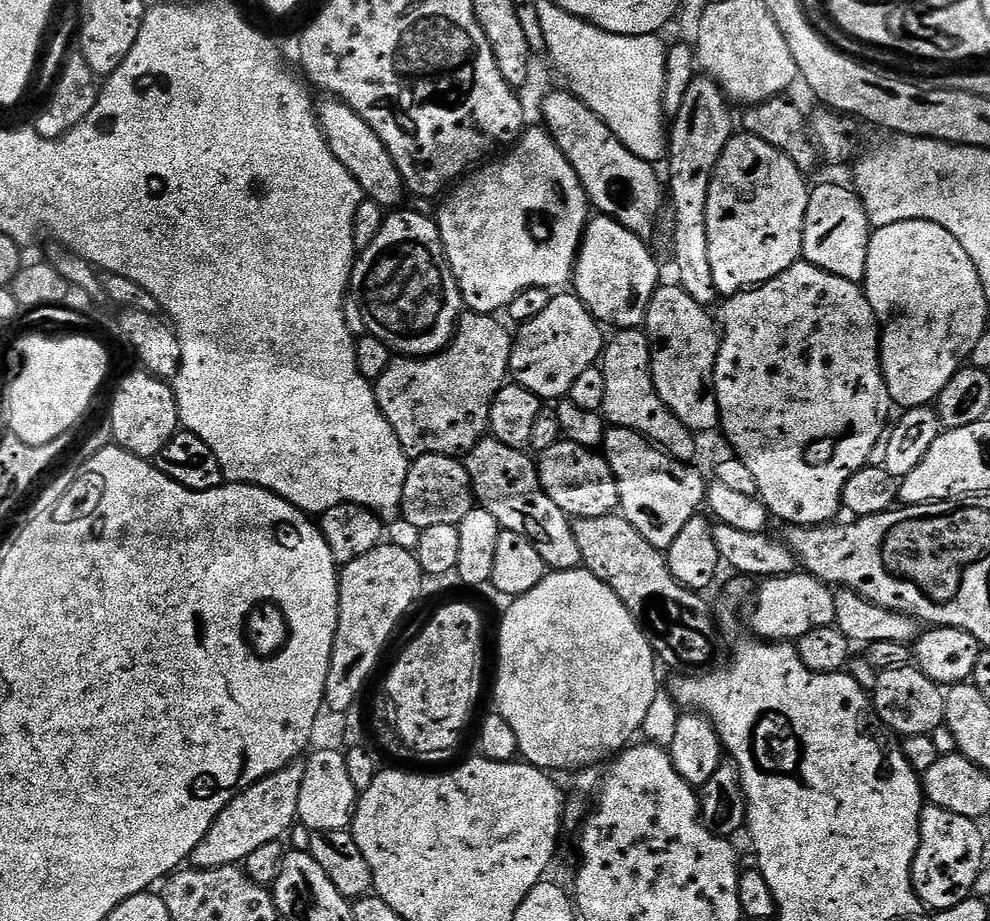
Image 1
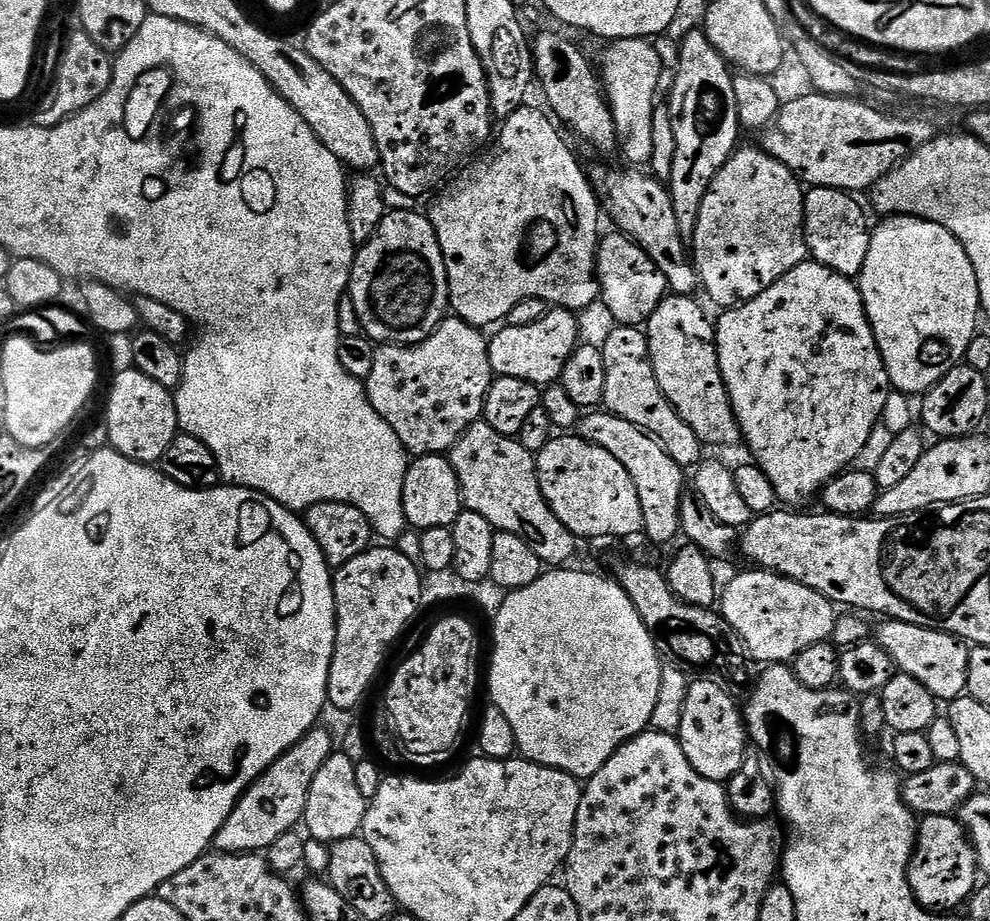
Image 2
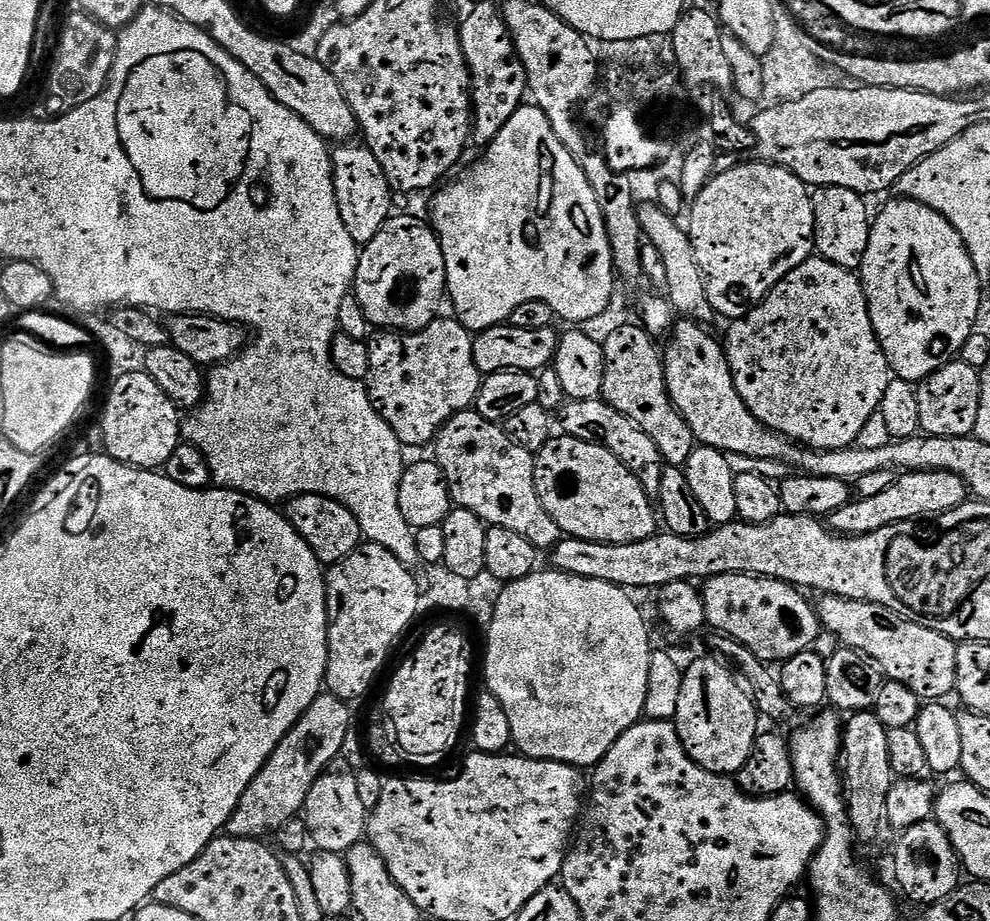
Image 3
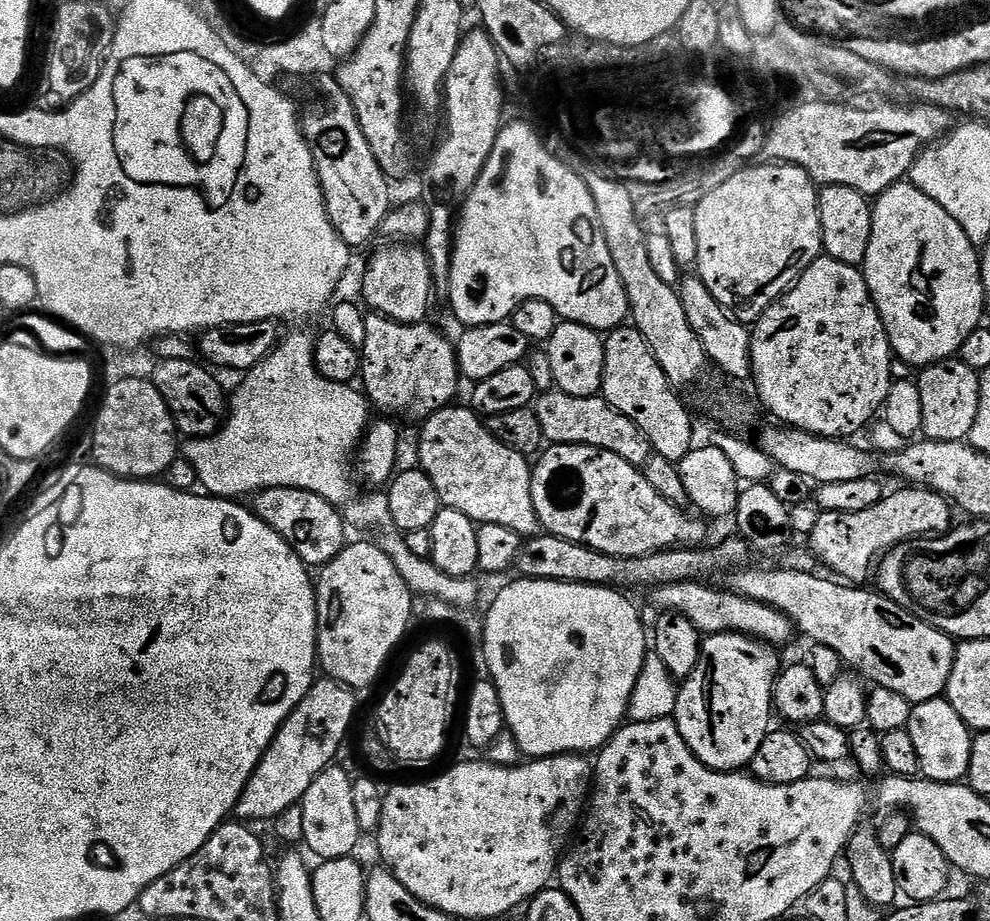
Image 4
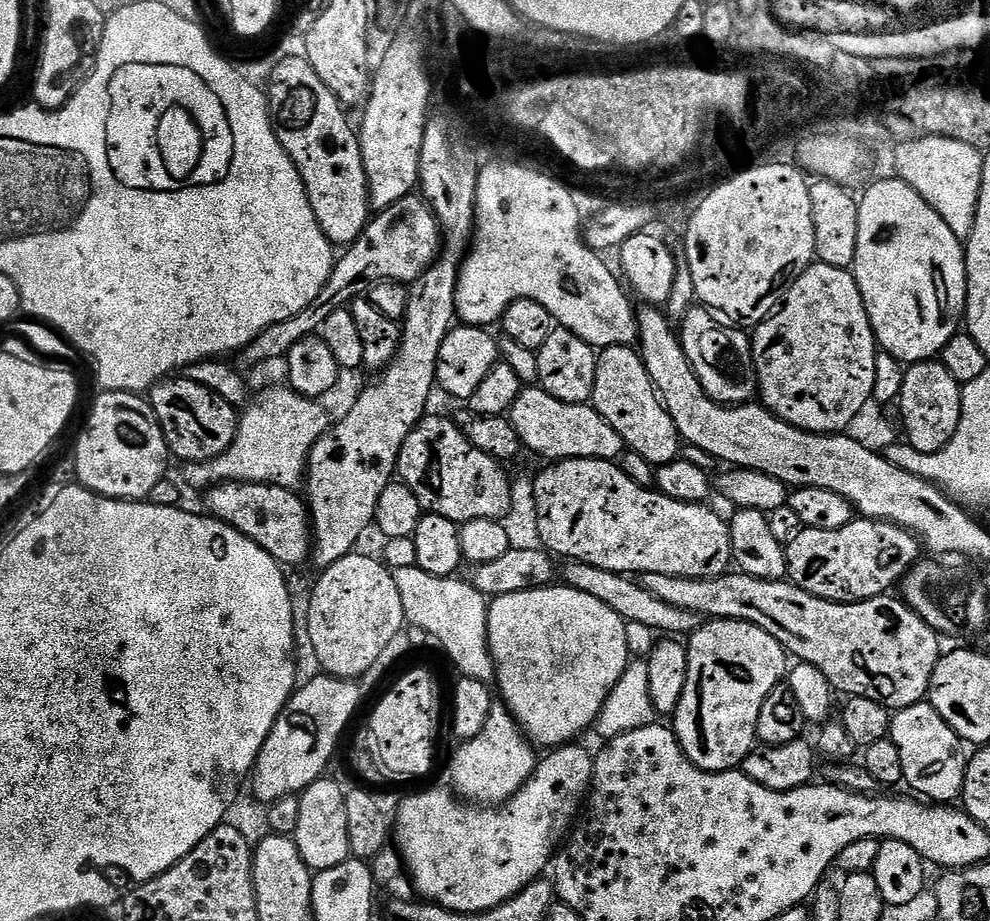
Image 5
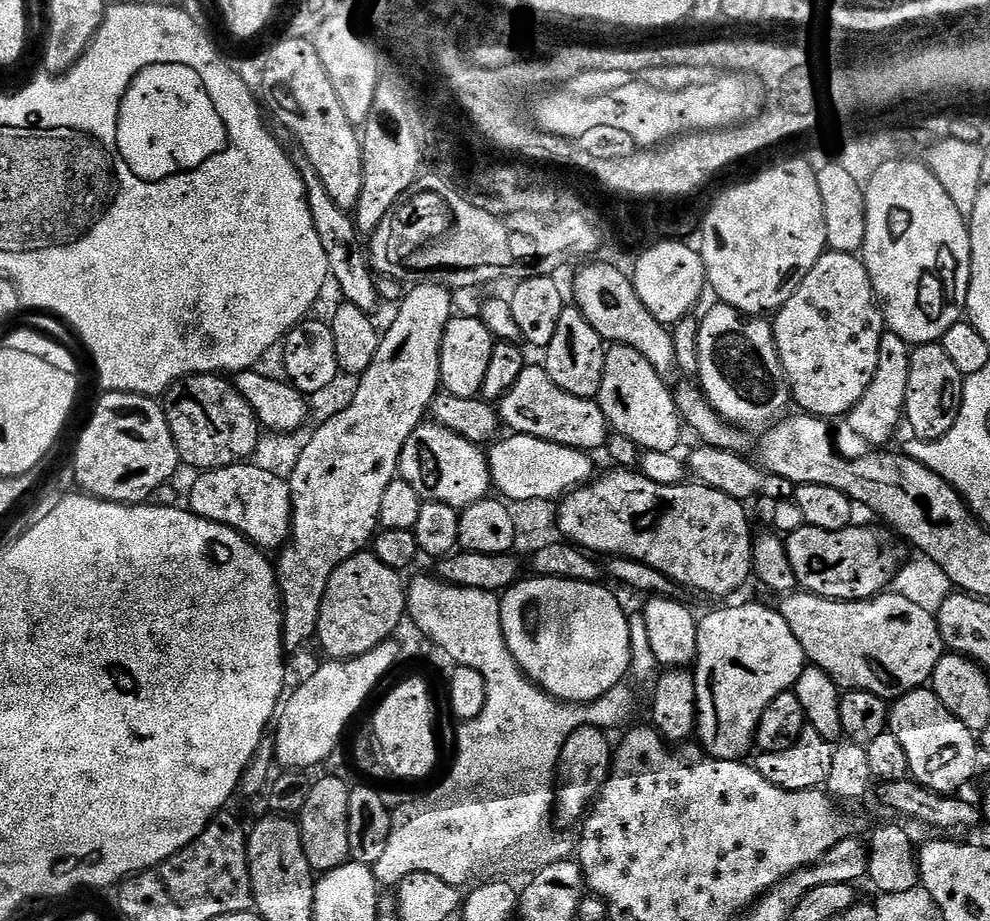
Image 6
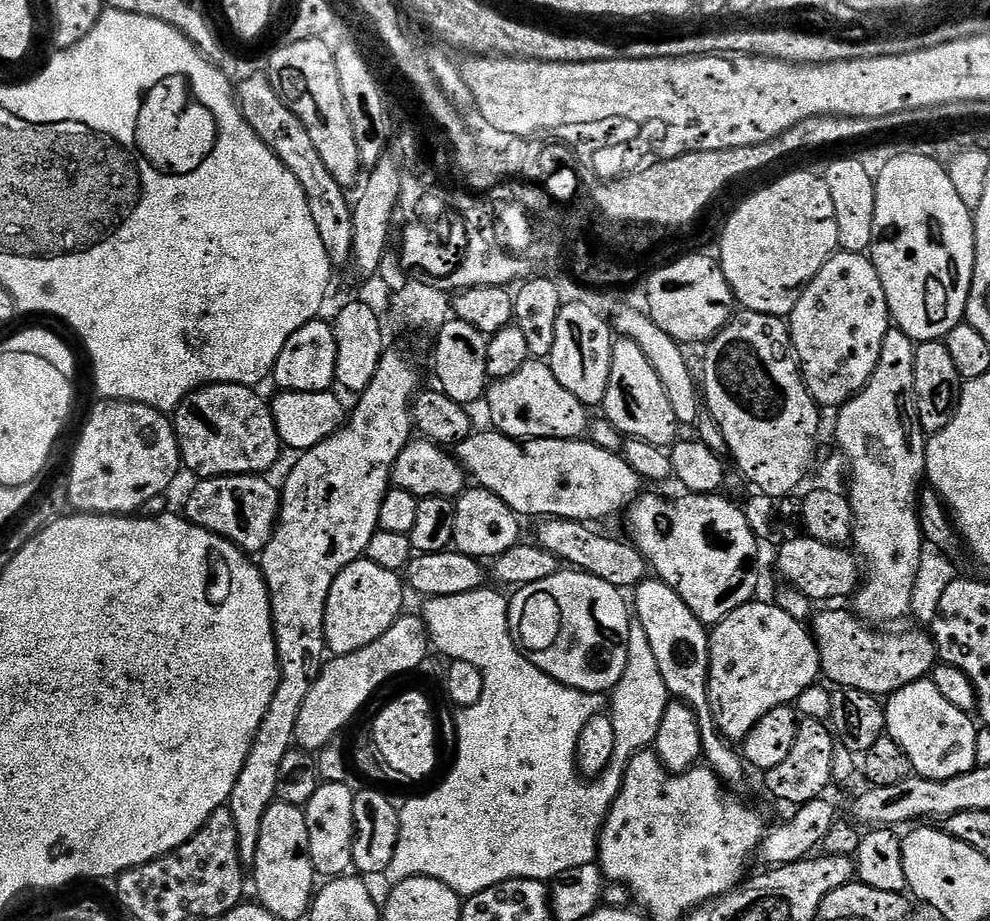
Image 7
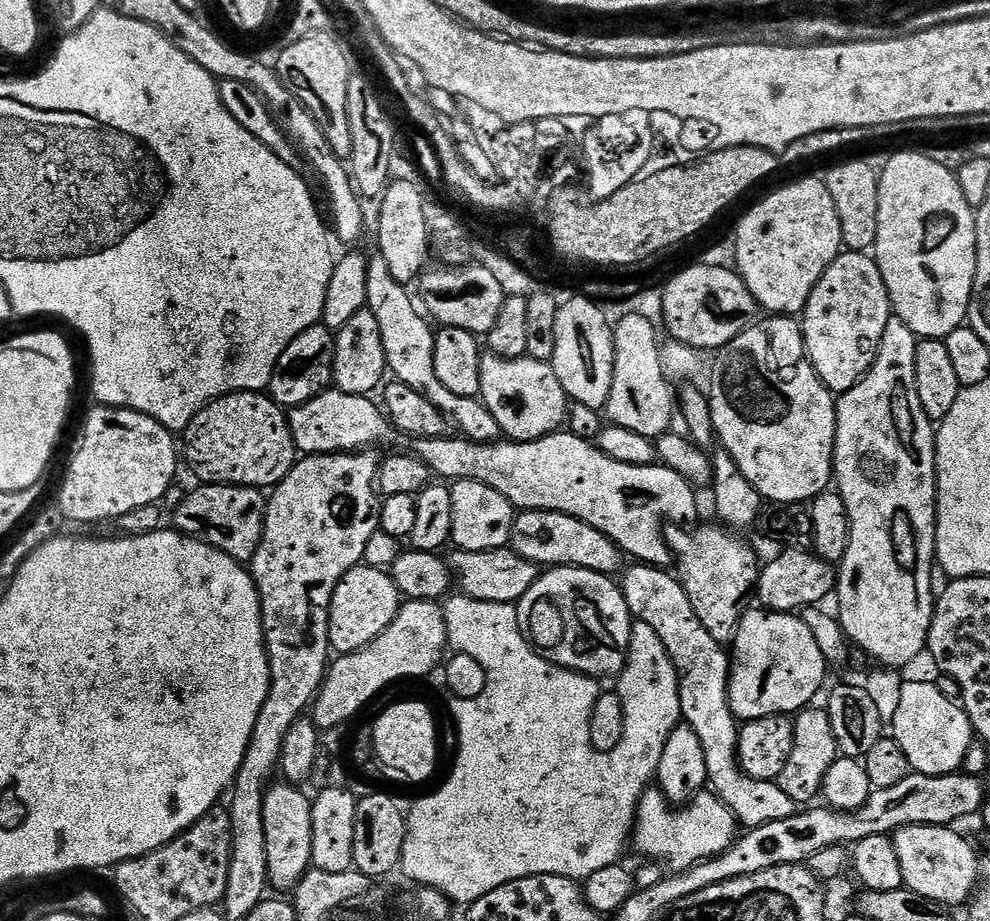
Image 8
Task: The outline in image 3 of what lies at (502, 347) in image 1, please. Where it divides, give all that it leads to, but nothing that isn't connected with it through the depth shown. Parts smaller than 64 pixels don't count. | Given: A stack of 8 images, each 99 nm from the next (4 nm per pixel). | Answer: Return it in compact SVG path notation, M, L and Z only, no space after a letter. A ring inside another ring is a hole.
M437 318L430 321L421 332L405 334L391 330L380 330L373 340L367 341L370 350L370 374L366 381L370 402L389 424L390 429L409 449L431 445L440 427L459 412L469 411L476 403L482 373L474 362L473 333L469 332L459 320Z

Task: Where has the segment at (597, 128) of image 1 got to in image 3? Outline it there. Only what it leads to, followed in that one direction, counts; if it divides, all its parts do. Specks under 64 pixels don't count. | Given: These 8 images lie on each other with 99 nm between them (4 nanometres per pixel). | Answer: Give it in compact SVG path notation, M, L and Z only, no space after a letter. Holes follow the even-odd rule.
M657 204L641 205L637 212L640 229L644 233L647 243L662 254L667 278L666 295L673 311L677 315L695 320L697 323L710 324L710 321L715 321L716 315L706 294L704 276L694 258L692 240L687 231L681 225L679 227L676 224L677 219Z

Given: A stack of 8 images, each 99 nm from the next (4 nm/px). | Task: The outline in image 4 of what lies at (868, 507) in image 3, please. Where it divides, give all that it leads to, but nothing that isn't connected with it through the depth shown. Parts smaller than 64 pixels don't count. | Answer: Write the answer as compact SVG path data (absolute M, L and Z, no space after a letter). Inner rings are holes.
M904 486L901 492L889 491L870 510L859 514L845 512L820 512L812 528L812 552L841 581L852 586L864 586L869 582L868 571L884 553L910 540L943 534L953 527L953 505L944 496L930 488ZM873 563L873 564L872 564ZM840 575L840 576L839 576Z

